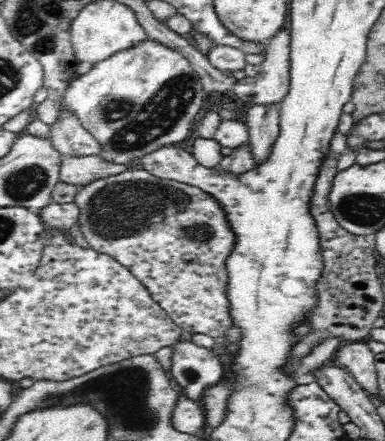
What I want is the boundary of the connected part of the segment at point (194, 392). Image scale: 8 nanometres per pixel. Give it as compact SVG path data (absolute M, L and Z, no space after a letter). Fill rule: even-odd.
M180 339L171 347L172 366L168 374L172 382L186 398L201 402L207 388L220 382L224 376L220 358L211 348L198 346L186 339Z

